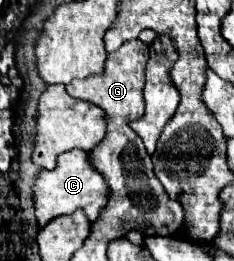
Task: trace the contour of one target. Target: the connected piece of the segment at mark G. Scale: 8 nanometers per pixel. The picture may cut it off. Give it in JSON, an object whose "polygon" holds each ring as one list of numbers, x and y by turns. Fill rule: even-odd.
{"polygon":[[140,40,124,42,116,52,108,54,104,72,84,80,72,80,66,86,66,92,76,100,86,100,102,108,106,116,106,136,104,140,88,152,92,168,104,176,108,186,108,204,100,210,94,230,114,228,120,234,126,228,142,228,150,234,176,234,182,222,182,206,168,198,166,190,160,186,160,180,152,172,152,160,144,150,138,134,128,126,132,120,144,114,144,66,148,62,148,46]]}

